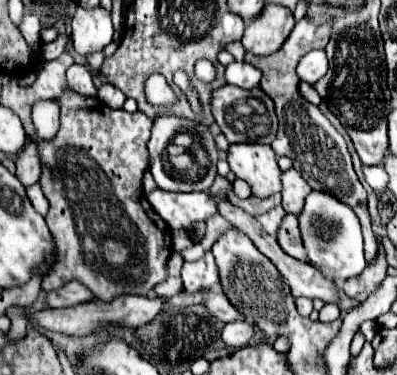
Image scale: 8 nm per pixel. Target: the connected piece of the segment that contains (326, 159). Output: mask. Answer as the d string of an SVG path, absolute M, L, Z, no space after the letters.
M303 18L301 22L295 24L293 32L289 34L289 38L283 42L283 46L275 54L269 54L269 56L247 54L245 62L259 66L259 70L263 72L261 88L275 100L275 110L277 110L277 118L279 118L279 136L277 136L275 144L271 144L271 148L275 150L277 156L289 156L293 160L293 168L303 174L303 178L307 180L307 184L313 190L333 194L337 200L349 204L355 210L357 218L361 220L361 228L363 228L365 258L367 258L367 262L375 262L379 242L371 230L371 218L367 212L367 192L361 186L361 182L353 170L345 138L333 128L333 124L321 114L321 110L317 106L313 106L299 94L299 76L295 72L299 58L315 48L325 48L329 36L331 36L329 24L315 26L307 18Z

